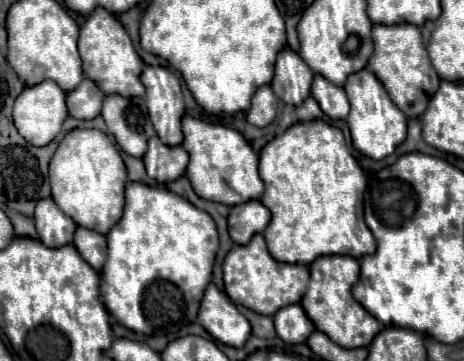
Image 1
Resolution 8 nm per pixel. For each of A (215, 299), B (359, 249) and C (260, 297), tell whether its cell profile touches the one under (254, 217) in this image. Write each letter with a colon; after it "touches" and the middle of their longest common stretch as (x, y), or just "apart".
A: apart
B: touches (268, 210)
C: touches (247, 242)

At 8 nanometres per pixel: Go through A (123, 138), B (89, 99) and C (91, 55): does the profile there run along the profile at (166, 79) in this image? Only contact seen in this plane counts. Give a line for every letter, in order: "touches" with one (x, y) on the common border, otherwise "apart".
A: touches (148, 116)
B: apart
C: touches (142, 81)

